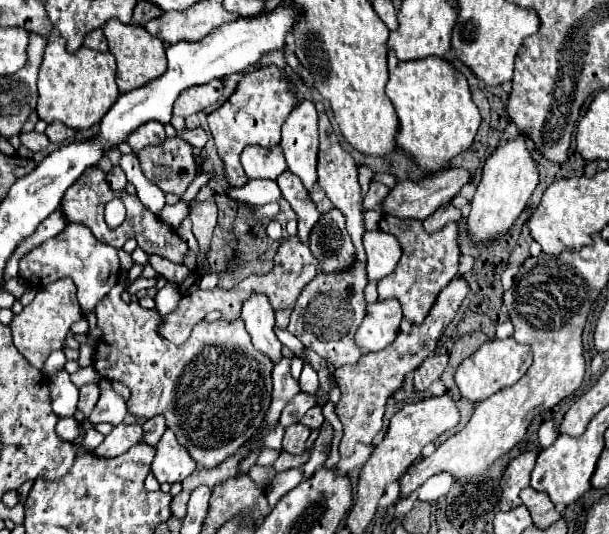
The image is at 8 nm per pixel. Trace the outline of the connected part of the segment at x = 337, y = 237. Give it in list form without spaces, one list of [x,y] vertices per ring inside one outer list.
[[[337,208],[325,212],[311,230],[309,248],[323,272],[343,272],[355,264],[353,240],[345,228],[345,216]]]

